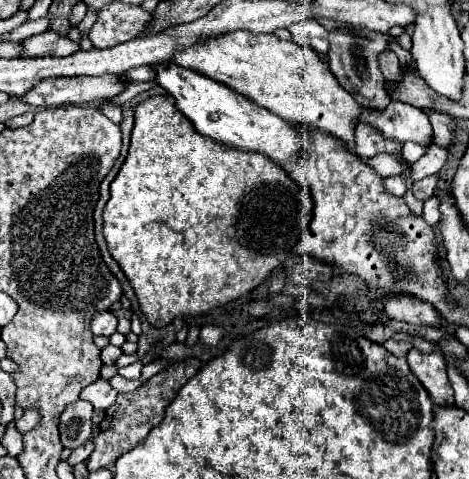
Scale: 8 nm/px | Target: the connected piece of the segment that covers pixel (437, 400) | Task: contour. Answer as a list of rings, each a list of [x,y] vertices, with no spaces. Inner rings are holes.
[[[431,342],[431,346],[433,346],[433,350],[427,354],[419,354],[419,350],[411,348],[407,354],[409,368],[423,382],[433,404],[437,404],[437,406],[453,404],[453,388],[447,378],[445,356],[441,354],[441,348],[437,342]]]

